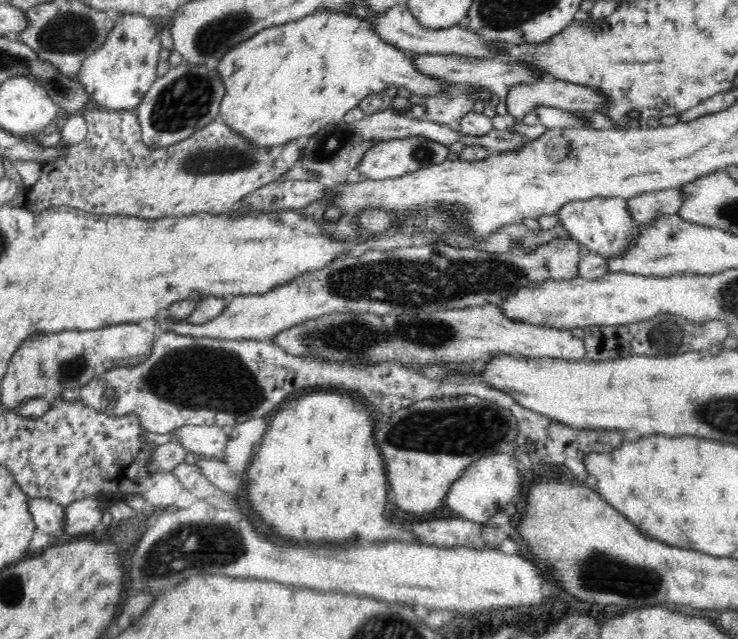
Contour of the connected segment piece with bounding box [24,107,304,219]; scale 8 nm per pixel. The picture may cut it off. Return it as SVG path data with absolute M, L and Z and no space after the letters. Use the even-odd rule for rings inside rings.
M90 108L82 113L88 134L79 144L70 145L63 155L42 164L38 181L26 189L24 208L36 214L43 209L68 206L94 215L125 215L140 219L192 216L198 212L212 215L230 212L250 192L278 179L299 159L304 148L291 141L273 148L258 148L234 133L217 118L186 140L172 146L150 148L142 141L136 109L112 111Z

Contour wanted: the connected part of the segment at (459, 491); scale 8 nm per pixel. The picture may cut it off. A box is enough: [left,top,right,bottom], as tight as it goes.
[444,452,522,523]

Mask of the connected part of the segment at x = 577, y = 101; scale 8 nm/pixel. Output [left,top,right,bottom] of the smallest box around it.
[506,79,608,122]

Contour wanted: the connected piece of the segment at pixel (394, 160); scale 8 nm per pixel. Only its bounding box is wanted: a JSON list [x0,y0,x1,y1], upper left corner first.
[357,137,450,180]

